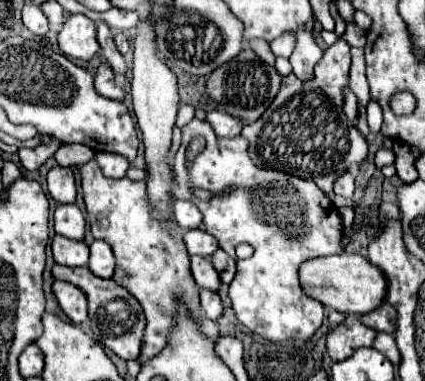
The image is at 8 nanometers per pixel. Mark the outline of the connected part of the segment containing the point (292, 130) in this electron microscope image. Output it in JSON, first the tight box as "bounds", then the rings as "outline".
{"bounds":[241,40,369,200],"outline":[[[339,40],[337,44],[325,50],[325,56],[315,66],[315,76],[311,80],[301,82],[293,74],[283,76],[281,88],[275,100],[271,102],[271,106],[263,112],[259,120],[255,120],[249,126],[243,126],[241,130],[241,136],[247,138],[249,142],[249,158],[253,160],[253,164],[257,164],[259,168],[267,168],[267,170],[287,172],[303,180],[315,180],[315,184],[323,192],[327,192],[331,200],[335,198],[333,184],[337,182],[337,178],[349,172],[353,166],[359,166],[367,158],[367,152],[369,152],[367,138],[357,130],[357,126],[343,112],[343,104],[345,104],[343,88],[347,86],[347,80],[349,80],[349,66],[351,66],[349,44],[345,40]]]}

